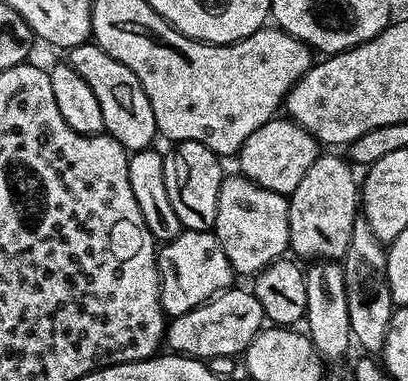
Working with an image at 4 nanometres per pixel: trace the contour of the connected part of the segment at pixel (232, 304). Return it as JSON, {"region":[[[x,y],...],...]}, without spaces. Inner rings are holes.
{"region":[[[234,290],[222,291],[206,303],[201,303],[196,309],[173,316],[164,336],[165,346],[171,352],[190,355],[193,359],[203,361],[209,361],[212,357],[241,356],[247,345],[262,330],[266,314],[253,290]]]}

